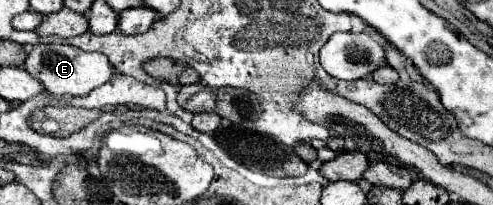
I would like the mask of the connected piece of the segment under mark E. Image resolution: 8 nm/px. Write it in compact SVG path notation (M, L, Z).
M36 44L24 62L24 70L28 70L36 80L44 84L44 88L56 96L70 94L70 96L84 96L96 86L106 84L114 74L114 66L104 54L98 52L84 52L70 44Z

